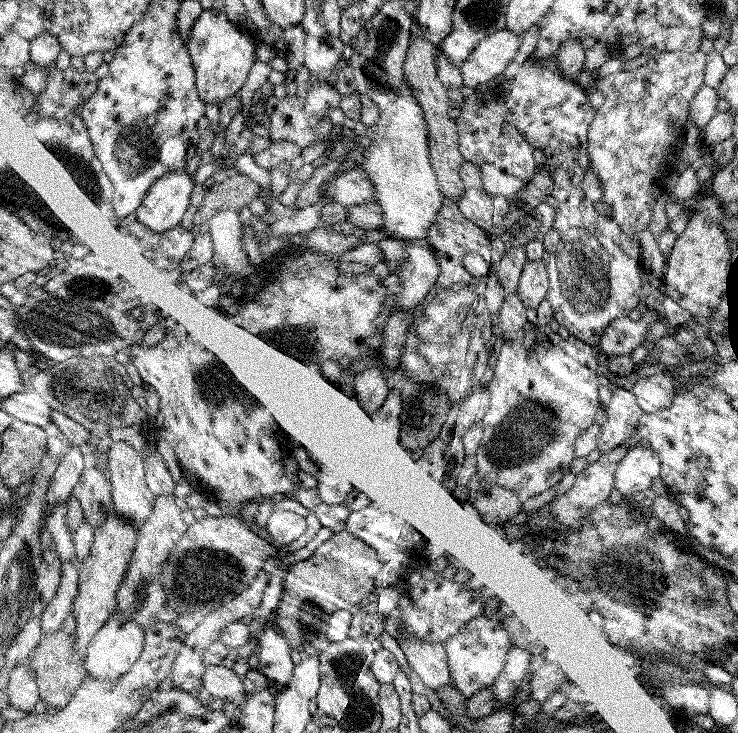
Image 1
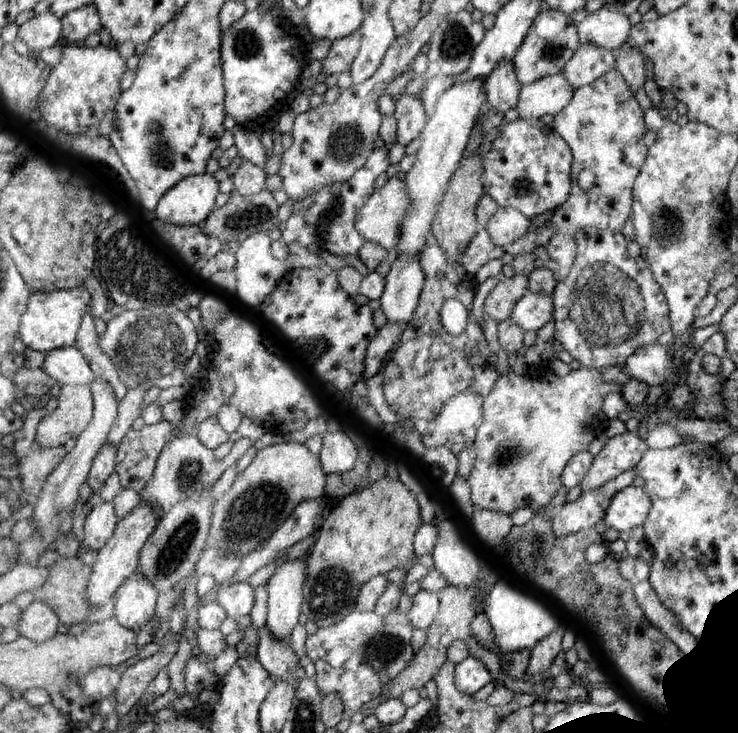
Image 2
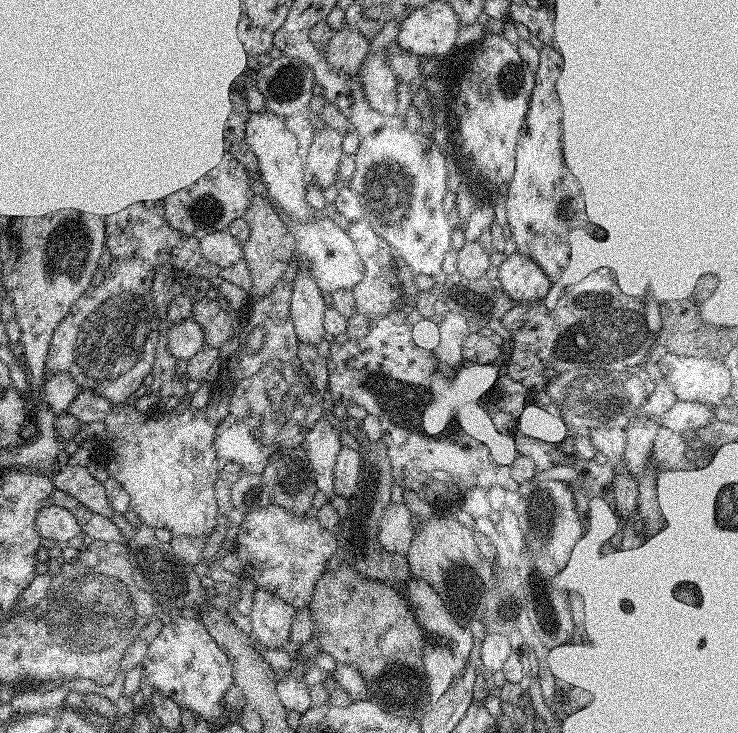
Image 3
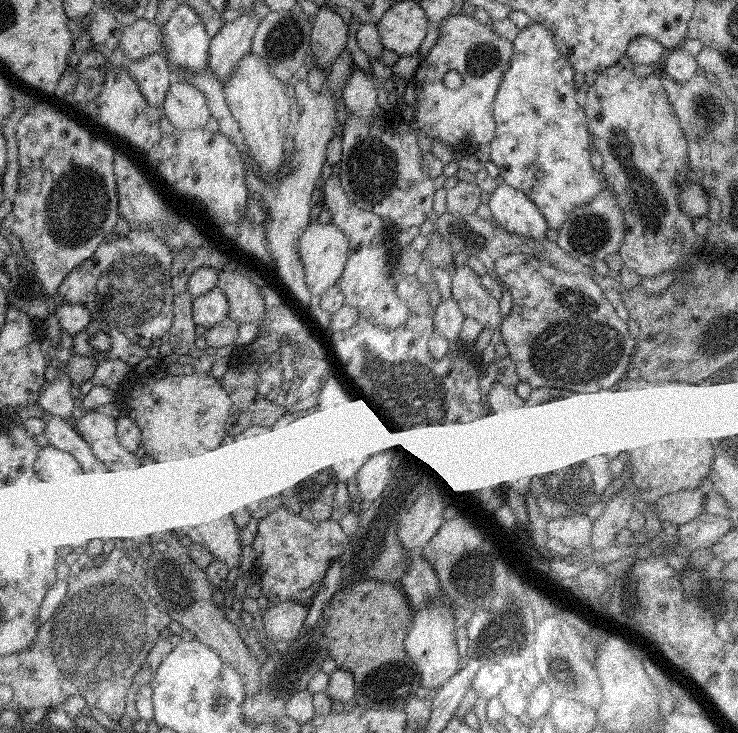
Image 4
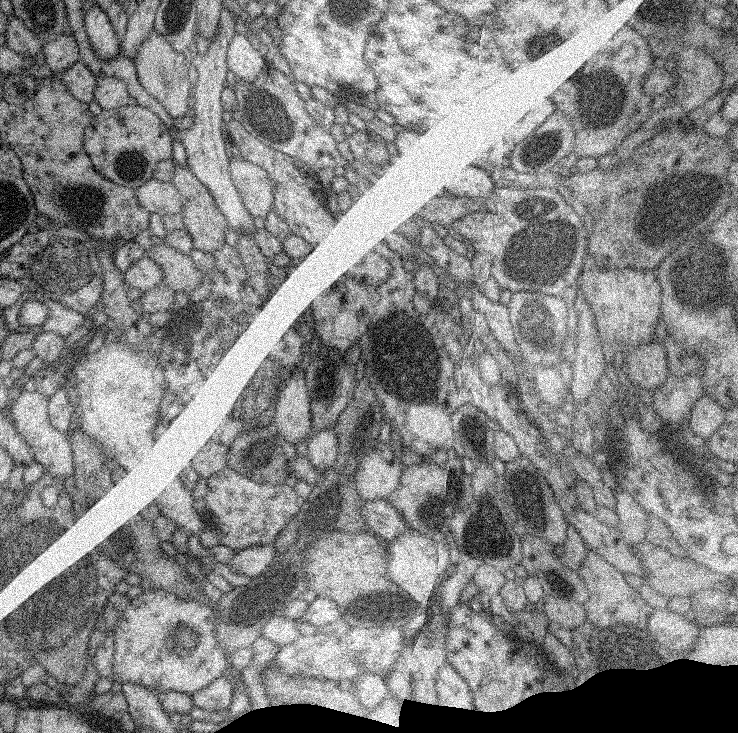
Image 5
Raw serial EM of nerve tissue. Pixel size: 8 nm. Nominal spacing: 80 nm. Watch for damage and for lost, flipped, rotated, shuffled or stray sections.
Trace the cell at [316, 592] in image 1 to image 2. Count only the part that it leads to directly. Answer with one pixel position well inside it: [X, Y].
[368, 534]

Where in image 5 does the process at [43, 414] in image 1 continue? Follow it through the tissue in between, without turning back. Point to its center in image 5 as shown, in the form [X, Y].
[647, 369]

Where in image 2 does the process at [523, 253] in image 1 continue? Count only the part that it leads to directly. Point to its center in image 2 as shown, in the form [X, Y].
[497, 305]

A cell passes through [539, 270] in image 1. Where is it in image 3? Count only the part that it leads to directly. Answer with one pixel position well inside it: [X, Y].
[185, 338]

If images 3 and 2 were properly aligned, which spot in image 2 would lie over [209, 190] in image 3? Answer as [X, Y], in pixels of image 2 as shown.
[523, 165]

